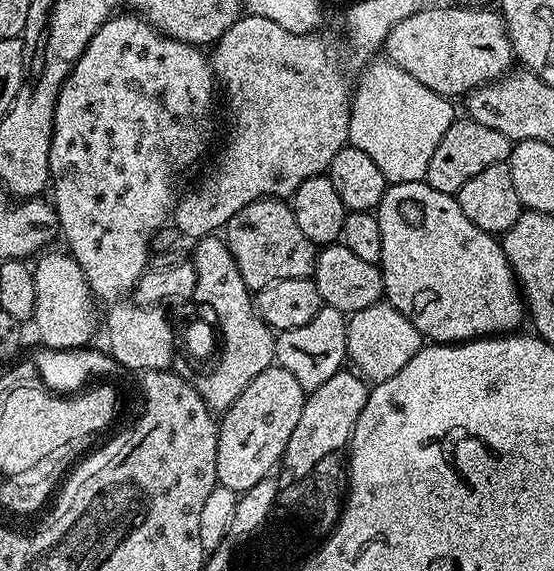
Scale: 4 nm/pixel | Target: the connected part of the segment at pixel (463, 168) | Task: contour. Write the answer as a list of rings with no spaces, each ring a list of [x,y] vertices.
[[[456,119],[452,121],[449,131],[445,131],[441,143],[437,143],[433,159],[429,159],[426,183],[442,193],[458,194],[459,189],[465,187],[465,183],[473,179],[473,175],[481,175],[485,167],[504,164],[510,158],[512,148],[513,142],[505,135],[501,135],[501,131],[485,127],[485,123]]]

